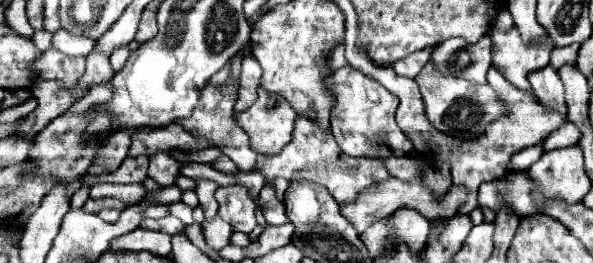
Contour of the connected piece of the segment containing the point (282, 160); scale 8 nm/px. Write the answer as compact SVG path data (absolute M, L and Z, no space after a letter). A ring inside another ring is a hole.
M298 116L294 122L294 134L292 134L292 142L282 148L280 154L274 156L264 156L258 154L258 168L264 178L266 184L272 184L274 178L282 176L288 182L290 180L310 180L316 184L322 184L324 188L330 190L330 194L336 198L336 202L340 206L346 206L350 202L356 200L356 196L380 182L386 182L390 178L390 172L386 170L384 162L378 160L358 160L352 156L342 154L342 150L338 148L334 136L330 130L322 130L316 120L308 118L308 116Z

